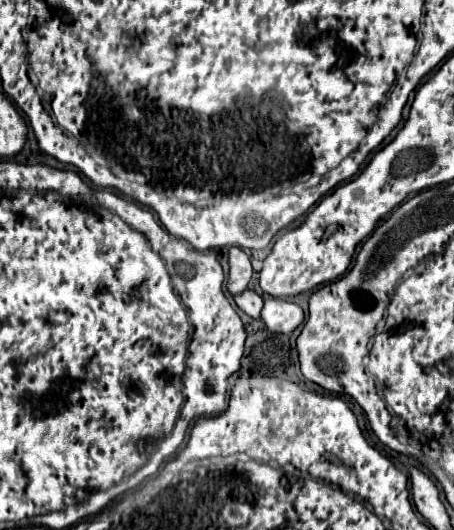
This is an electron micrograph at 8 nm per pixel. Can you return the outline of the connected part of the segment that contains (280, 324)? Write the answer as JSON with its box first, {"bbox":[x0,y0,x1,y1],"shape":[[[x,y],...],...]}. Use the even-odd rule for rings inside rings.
{"bbox":[262,299,304,335],"shape":[[[268,299],[262,309],[262,321],[272,333],[290,335],[304,321],[304,313],[296,303],[284,299]]]}

